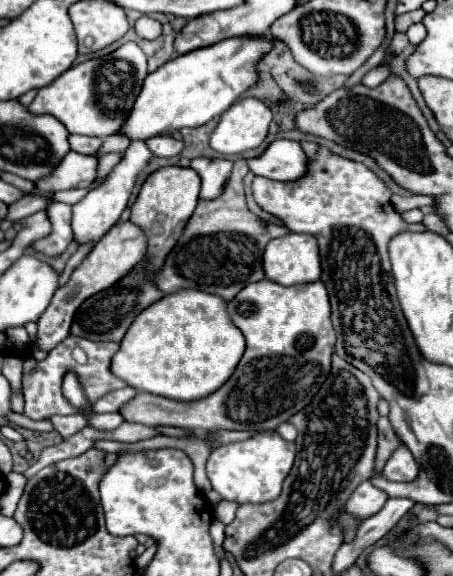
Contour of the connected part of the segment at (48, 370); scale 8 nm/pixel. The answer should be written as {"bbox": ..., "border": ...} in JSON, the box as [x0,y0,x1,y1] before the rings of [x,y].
{"bbox":[22,335,128,419],"border":[[[72,335],[68,339],[64,339],[60,345],[56,345],[48,353],[48,357],[44,361],[36,363],[32,373],[22,375],[22,391],[24,391],[24,399],[26,399],[24,415],[28,415],[30,419],[48,419],[52,415],[78,413],[78,409],[74,405],[70,405],[68,399],[62,395],[62,381],[64,381],[66,373],[74,373],[78,377],[90,405],[94,405],[100,397],[104,397],[110,391],[128,387],[122,379],[118,379],[110,371],[110,361],[118,349],[120,349],[118,343],[108,343],[108,341],[106,343],[90,341],[90,339],[82,339],[82,337],[72,337]]]}

